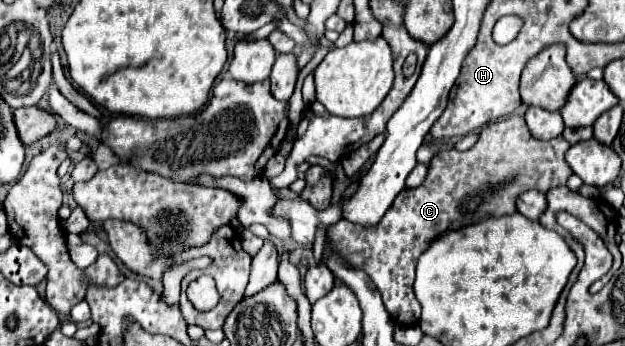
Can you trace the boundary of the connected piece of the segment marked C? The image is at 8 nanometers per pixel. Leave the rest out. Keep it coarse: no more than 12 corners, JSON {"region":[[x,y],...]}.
{"region":[[525,117],[435,155],[377,227],[345,219],[331,249],[417,323],[415,267],[445,231],[515,213],[571,175],[563,137]]}

